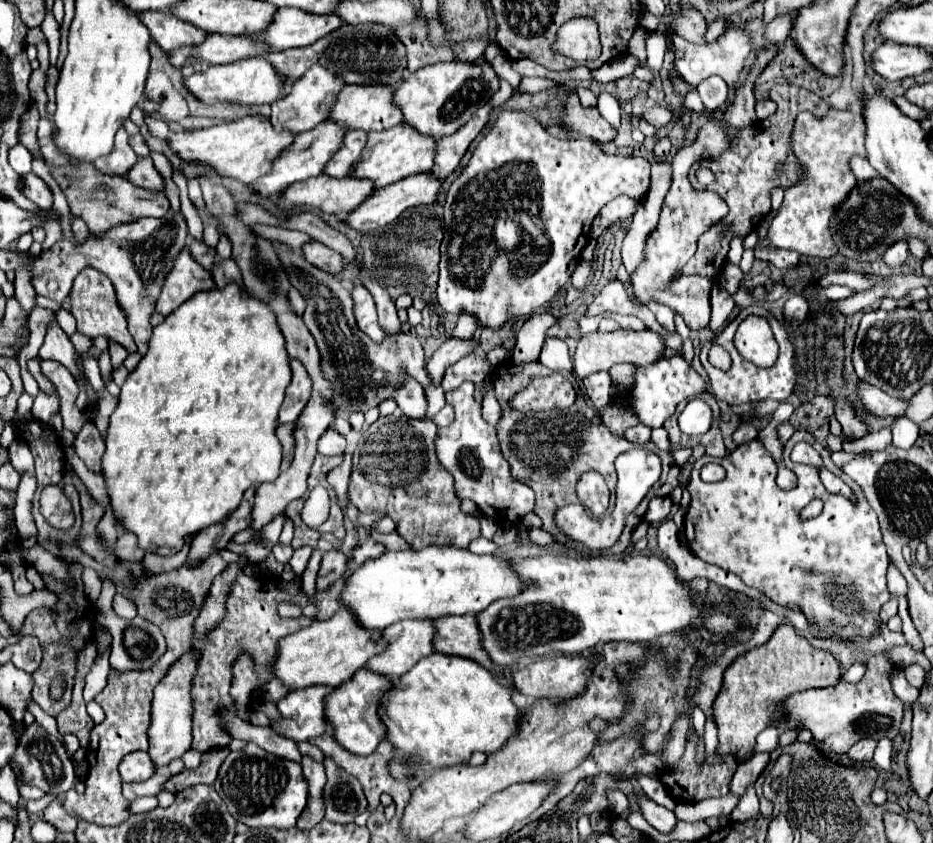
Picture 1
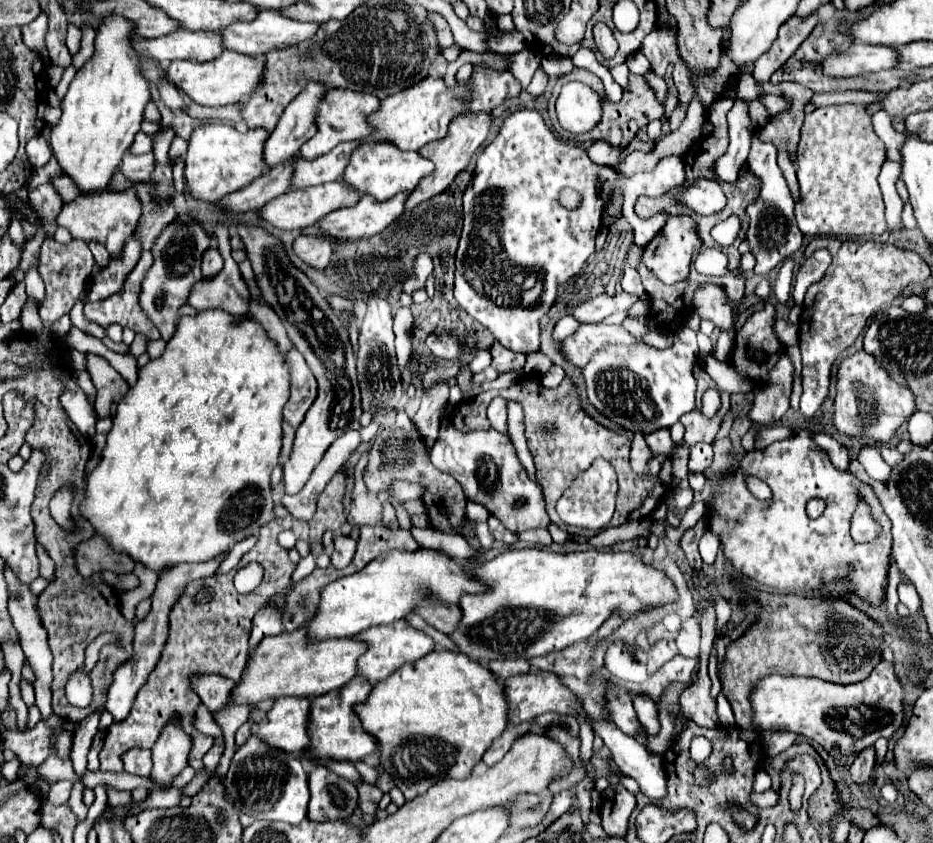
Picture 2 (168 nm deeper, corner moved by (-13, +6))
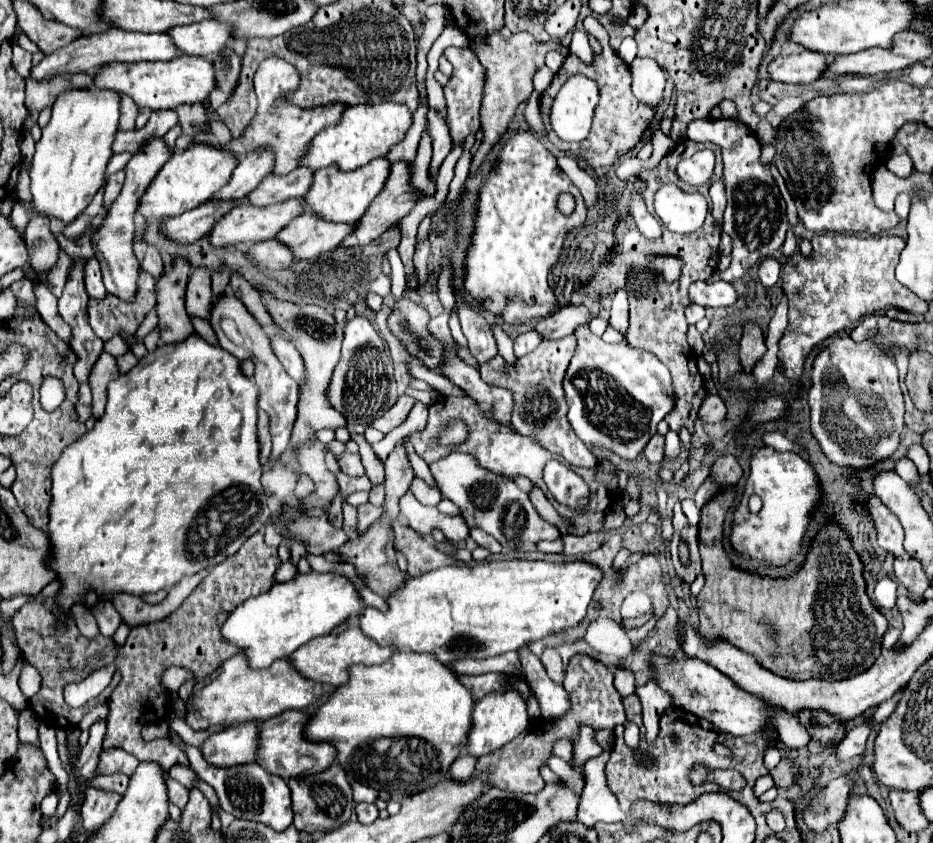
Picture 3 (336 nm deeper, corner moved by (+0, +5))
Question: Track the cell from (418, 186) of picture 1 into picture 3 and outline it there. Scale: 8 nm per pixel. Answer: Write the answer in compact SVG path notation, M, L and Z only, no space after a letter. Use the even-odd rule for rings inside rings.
M309 210L293 218L277 234L277 240L287 244L287 248L293 252L297 260L307 260L335 250L345 236L355 232L355 226L357 224L327 222Z

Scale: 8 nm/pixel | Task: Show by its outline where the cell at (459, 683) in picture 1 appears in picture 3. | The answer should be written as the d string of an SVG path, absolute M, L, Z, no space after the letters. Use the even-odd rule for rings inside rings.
M409 650L395 652L395 656L377 666L357 664L351 672L349 684L335 688L329 700L313 712L305 736L315 742L327 740L335 744L337 758L351 778L375 790L385 790L391 798L401 800L431 788L447 776L449 766L467 746L469 728L473 726L473 706L475 700L469 688L463 688L457 674L449 666L441 664L433 654L417 654Z

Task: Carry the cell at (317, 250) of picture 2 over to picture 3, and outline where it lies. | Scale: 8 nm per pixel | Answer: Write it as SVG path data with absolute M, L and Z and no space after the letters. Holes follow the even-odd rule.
M277 238L253 244L249 248L249 256L251 256L251 260L255 264L259 264L259 266L263 266L267 270L289 268L289 266L293 266L297 262L293 252L285 244L281 244Z

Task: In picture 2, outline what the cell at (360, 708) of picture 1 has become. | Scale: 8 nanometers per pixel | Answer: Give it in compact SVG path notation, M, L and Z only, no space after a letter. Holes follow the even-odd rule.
M356 675L346 687L340 687L338 691L330 691L330 695L320 695L318 699L310 701L310 713L308 713L308 737L310 745L304 749L306 753L302 757L308 759L308 753L312 753L312 759L320 761L360 761L366 755L374 753L376 741L362 729L360 719L354 713L354 705L366 701L370 695L370 683L366 677Z

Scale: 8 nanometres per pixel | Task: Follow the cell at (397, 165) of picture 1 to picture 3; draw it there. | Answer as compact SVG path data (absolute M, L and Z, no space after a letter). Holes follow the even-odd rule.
M375 158L369 164L353 170L353 172L341 172L335 164L329 168L321 168L315 172L313 186L309 188L309 194L305 194L305 200L313 212L317 212L323 220L333 222L357 222L369 208L369 204L379 196L383 190L387 178L389 178L389 160L387 158Z

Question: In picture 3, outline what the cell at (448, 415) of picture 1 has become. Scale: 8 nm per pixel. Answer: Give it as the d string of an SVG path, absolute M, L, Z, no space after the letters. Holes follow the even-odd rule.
M569 334L559 340L543 340L531 354L521 356L515 366L509 366L501 356L495 356L487 364L481 364L481 378L487 384L513 388L517 396L517 404L511 416L513 428L525 436L537 436L541 444L553 452L563 456L573 466L585 466L591 468L595 464L595 456L587 450L587 446L577 438L575 430L571 428L567 420L567 404L563 400L563 390L557 388L557 382L563 378L569 360L573 358L573 352L577 348L575 334Z

